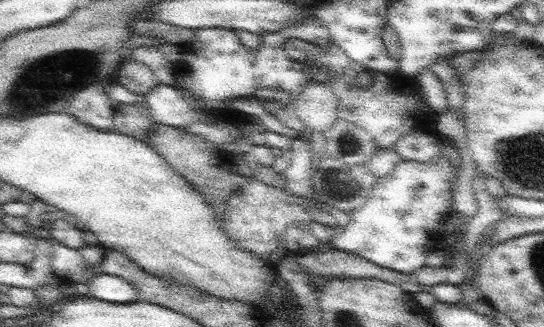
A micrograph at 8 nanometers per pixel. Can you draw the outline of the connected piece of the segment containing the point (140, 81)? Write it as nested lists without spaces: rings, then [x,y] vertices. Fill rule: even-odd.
[[[132,59],[121,64],[118,80],[128,91],[144,96],[148,95],[160,84],[150,67]]]

